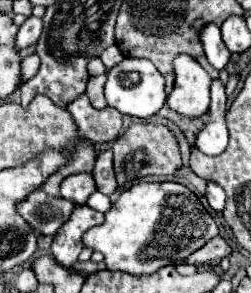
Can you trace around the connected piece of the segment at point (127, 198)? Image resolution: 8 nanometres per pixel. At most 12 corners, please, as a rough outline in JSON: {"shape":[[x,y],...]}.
{"shape":[[135,183],[83,235],[151,275],[219,235],[179,183]]}

